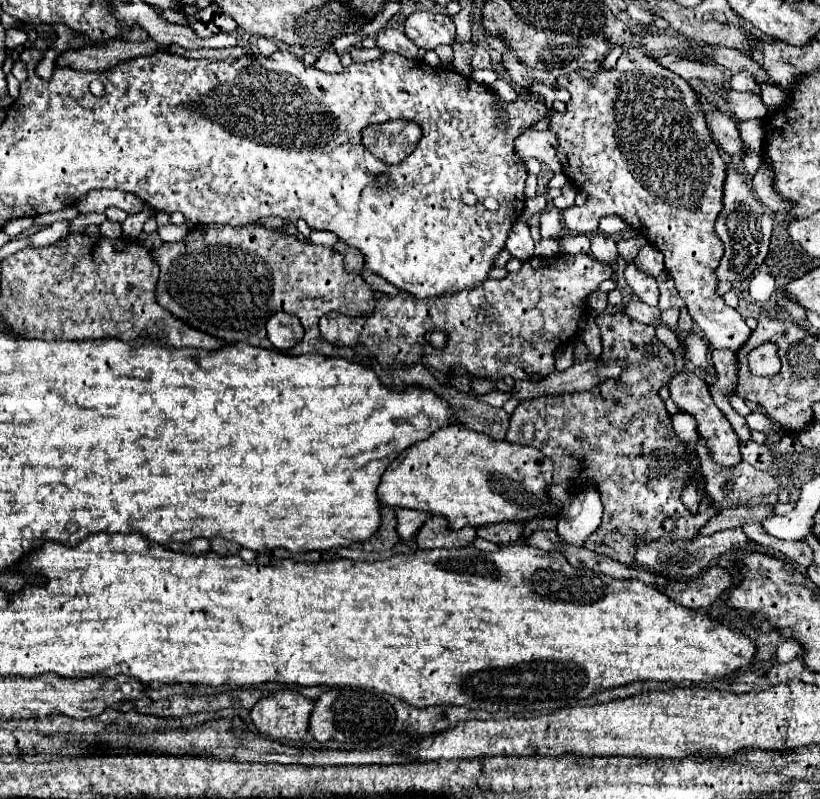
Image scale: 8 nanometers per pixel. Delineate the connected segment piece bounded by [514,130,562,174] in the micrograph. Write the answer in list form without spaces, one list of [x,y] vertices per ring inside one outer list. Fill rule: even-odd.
[[[526,130],[520,138],[516,138],[516,152],[520,154],[520,158],[528,160],[528,158],[536,158],[542,164],[546,164],[552,172],[562,172],[560,162],[556,158],[556,136],[552,136],[552,132],[544,130]]]

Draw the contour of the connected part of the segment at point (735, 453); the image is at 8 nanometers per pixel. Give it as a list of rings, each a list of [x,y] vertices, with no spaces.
[[[678,372],[668,382],[668,388],[670,388],[670,398],[678,404],[678,408],[682,412],[690,412],[696,418],[698,434],[708,440],[708,448],[712,450],[712,458],[722,466],[738,464],[742,460],[740,458],[740,438],[736,436],[736,432],[732,432],[732,426],[728,424],[726,416],[720,412],[720,408],[716,408],[712,396],[710,396],[708,384],[702,378],[698,378],[694,372]]]

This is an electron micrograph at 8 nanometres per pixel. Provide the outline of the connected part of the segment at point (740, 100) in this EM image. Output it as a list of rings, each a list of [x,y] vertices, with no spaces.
[[[726,90],[728,98],[728,110],[736,114],[736,120],[752,120],[752,118],[764,118],[768,108],[762,102],[762,98],[754,92],[734,92]]]

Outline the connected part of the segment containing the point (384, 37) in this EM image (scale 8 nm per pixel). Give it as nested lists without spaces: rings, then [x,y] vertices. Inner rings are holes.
[[[380,30],[378,32],[378,46],[386,52],[396,52],[404,58],[416,58],[416,44],[412,44],[412,40],[408,40],[408,36],[404,36],[404,32],[400,30]]]

